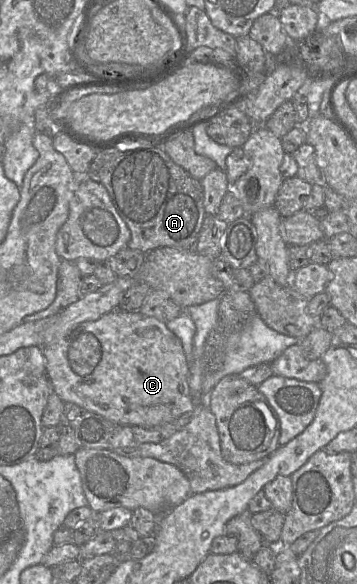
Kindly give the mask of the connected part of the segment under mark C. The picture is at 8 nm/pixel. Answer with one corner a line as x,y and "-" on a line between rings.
121,309
113,310
97,320
86,321
71,330
62,340
44,346
46,373
50,380
52,391
64,402
72,402
86,411
94,412
119,425
153,427
171,422
182,414
194,411
196,403
193,400
189,388
189,368
186,355
180,339
171,332
165,323
154,318
143,315
140,311
127,312

